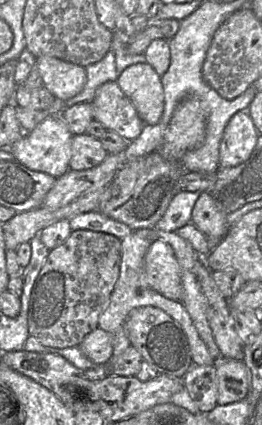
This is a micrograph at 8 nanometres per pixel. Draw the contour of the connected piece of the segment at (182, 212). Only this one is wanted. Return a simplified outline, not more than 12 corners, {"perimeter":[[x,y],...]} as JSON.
{"perimeter":[[179,192],[155,225],[174,232],[191,222],[201,193]]}

